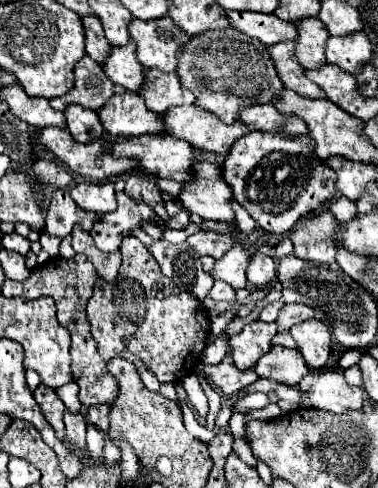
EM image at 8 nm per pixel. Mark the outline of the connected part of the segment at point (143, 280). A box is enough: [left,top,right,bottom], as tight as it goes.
[88,238,208,382]

